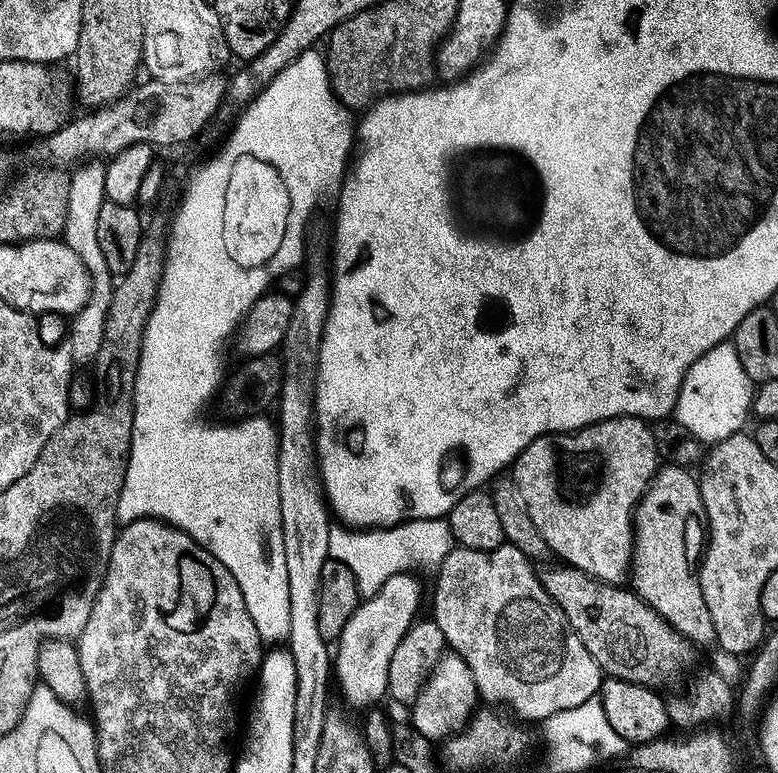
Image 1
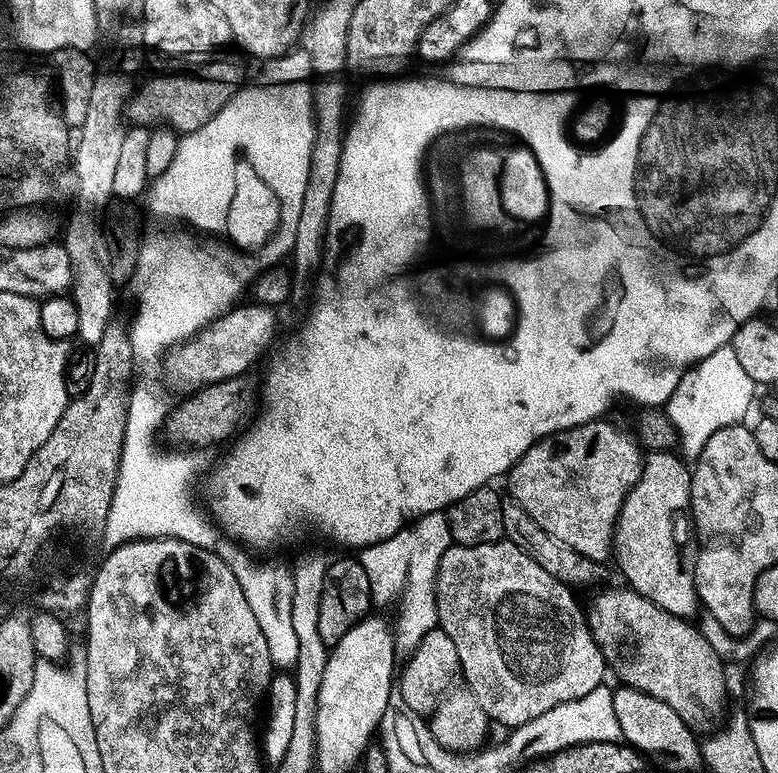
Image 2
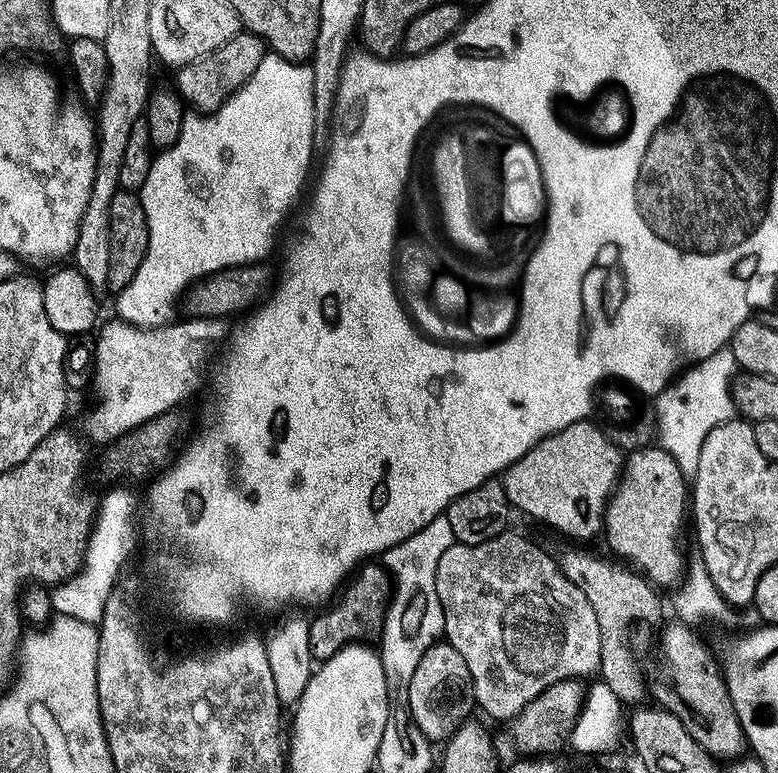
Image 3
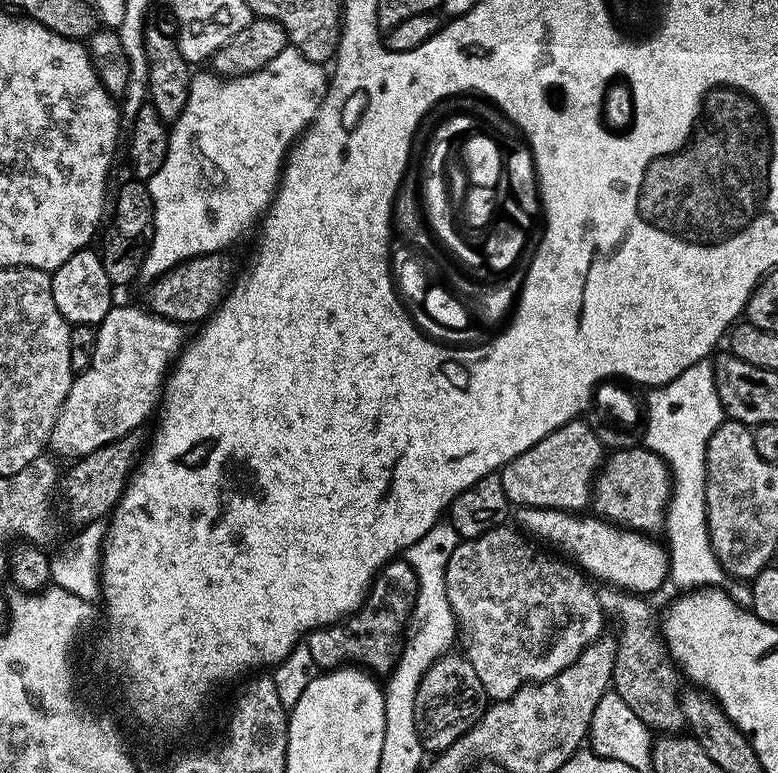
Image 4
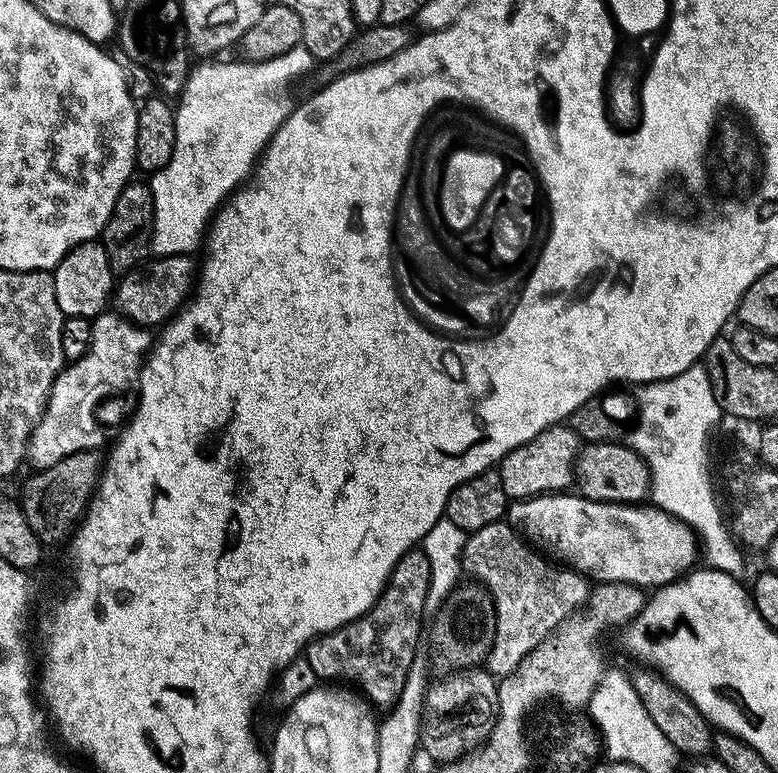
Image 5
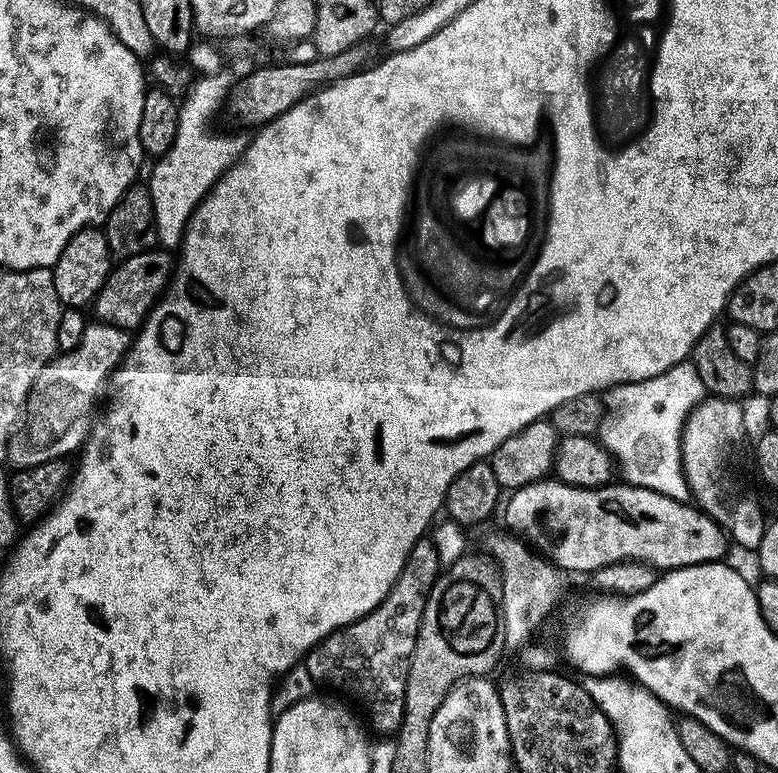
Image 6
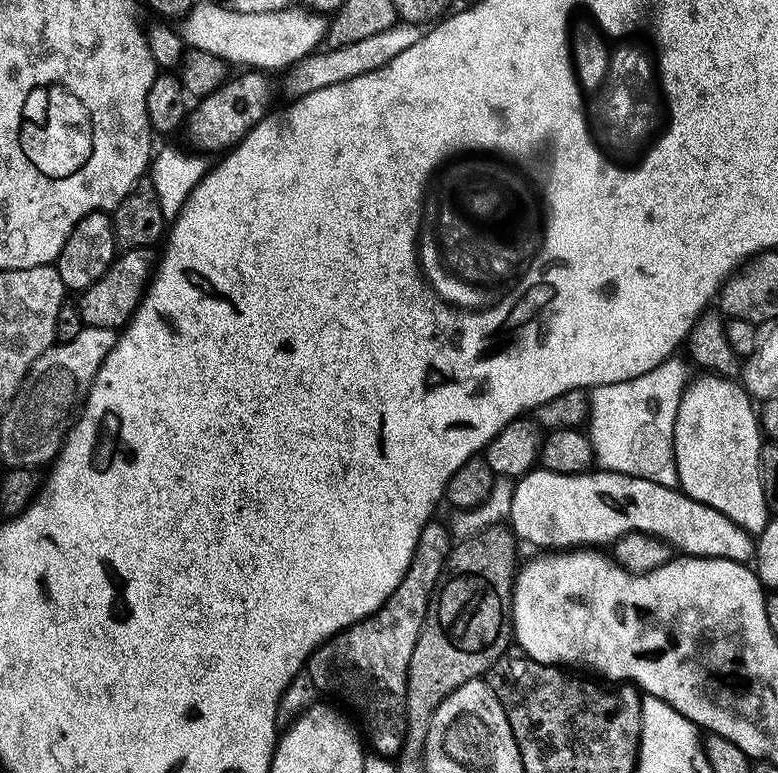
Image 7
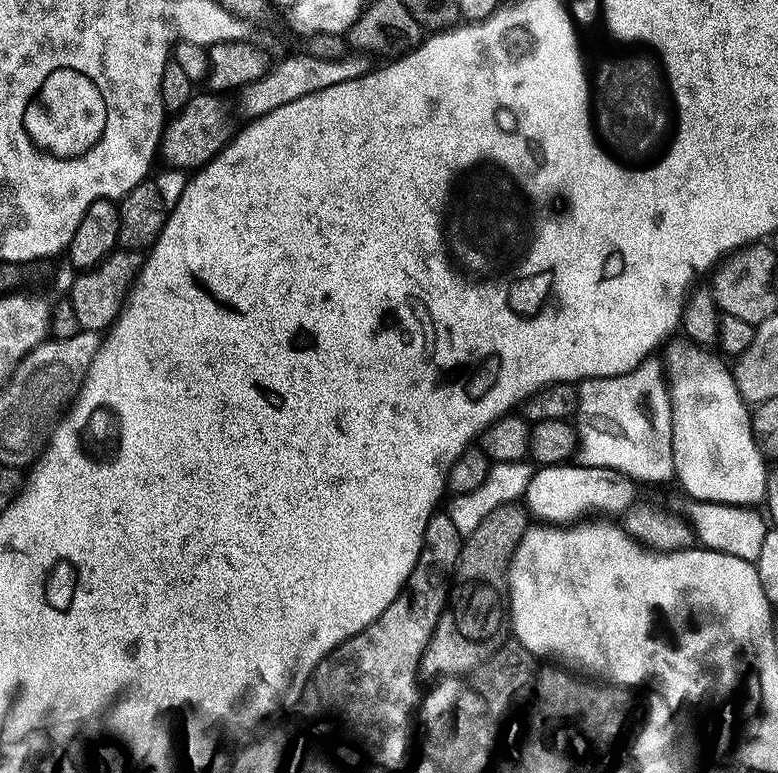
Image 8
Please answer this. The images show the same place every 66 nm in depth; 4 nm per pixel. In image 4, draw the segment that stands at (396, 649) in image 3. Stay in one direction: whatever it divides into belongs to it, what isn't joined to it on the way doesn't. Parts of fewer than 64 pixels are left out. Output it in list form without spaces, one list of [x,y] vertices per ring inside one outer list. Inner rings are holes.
[[[437,522],[433,528],[414,546],[410,546],[406,553],[406,559],[416,569],[416,603],[412,605],[410,624],[416,629],[403,641],[400,655],[396,657],[390,679],[393,685],[404,686],[407,680],[415,681],[426,674],[430,665],[439,660],[441,656],[449,651],[452,643],[457,643],[458,631],[455,616],[447,602],[446,582],[444,581],[444,568],[450,560],[451,552],[458,547],[462,541],[461,536],[456,533],[451,522]]]

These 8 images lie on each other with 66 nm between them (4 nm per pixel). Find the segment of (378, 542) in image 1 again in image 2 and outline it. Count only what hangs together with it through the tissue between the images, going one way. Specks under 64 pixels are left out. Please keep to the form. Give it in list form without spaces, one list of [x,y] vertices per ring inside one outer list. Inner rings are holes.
[[[443,511],[429,512],[412,525],[406,526],[382,543],[367,545],[359,551],[358,559],[363,566],[365,581],[369,587],[371,603],[376,607],[393,600],[396,588],[407,576],[412,590],[393,629],[394,656],[398,662],[412,657],[422,638],[439,627],[436,600],[436,576],[439,563],[446,550],[453,545],[448,517]]]

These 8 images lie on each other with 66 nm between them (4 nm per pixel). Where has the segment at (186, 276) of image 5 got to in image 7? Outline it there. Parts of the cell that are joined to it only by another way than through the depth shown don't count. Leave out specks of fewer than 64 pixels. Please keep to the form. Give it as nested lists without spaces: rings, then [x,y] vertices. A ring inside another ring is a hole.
[[[155,247],[129,248],[121,251],[116,261],[106,270],[106,274],[98,278],[98,282],[79,293],[80,316],[84,319],[83,323],[90,328],[123,329],[136,313],[136,307],[140,305],[157,263],[158,252]]]

